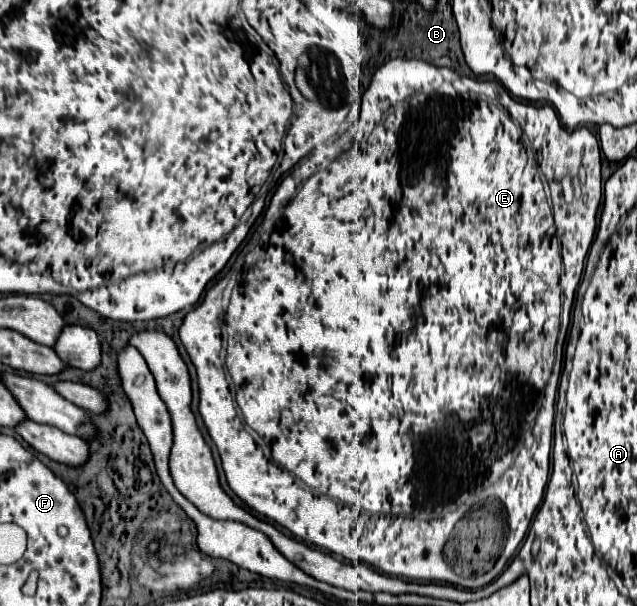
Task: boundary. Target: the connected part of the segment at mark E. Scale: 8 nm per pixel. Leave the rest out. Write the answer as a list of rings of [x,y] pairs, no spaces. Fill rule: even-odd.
[[[396,58],[396,59],[392,59],[392,60],[390,60],[390,61],[387,61],[387,63],[385,63],[385,65],[383,65],[383,67],[379,67],[379,69],[377,69],[377,71],[375,71],[375,75],[373,75],[373,79],[371,79],[371,85],[369,85],[369,89],[365,89],[365,91],[364,91],[364,92],[363,92],[363,94],[362,94],[362,99],[361,99],[361,112],[360,112],[360,118],[359,118],[359,123],[357,123],[357,125],[355,125],[355,127],[351,127],[351,129],[349,129],[349,131],[347,131],[347,133],[345,133],[345,135],[343,135],[343,137],[341,137],[341,139],[339,139],[339,141],[337,141],[337,143],[335,143],[335,147],[333,147],[333,150],[332,150],[332,149],[330,149],[330,147],[328,147],[328,148],[326,148],[326,149],[319,149],[319,148],[318,148],[318,149],[317,149],[317,148],[316,148],[316,149],[314,149],[314,151],[313,151],[313,152],[312,152],[312,153],[311,153],[311,154],[310,154],[310,155],[309,155],[309,156],[307,156],[307,157],[304,157],[304,158],[303,158],[303,159],[301,159],[301,160],[300,160],[300,161],[299,161],[299,163],[298,163],[298,164],[297,164],[297,165],[296,165],[296,166],[295,166],[295,167],[294,167],[294,169],[293,169],[293,171],[291,171],[291,172],[289,172],[289,173],[288,173],[288,175],[287,175],[287,176],[286,176],[286,177],[285,177],[285,179],[283,179],[283,183],[281,183],[281,185],[279,185],[279,189],[277,189],[277,191],[275,191],[275,195],[273,195],[273,201],[271,201],[271,207],[269,207],[269,213],[267,213],[267,219],[269,219],[269,225],[267,225],[267,231],[265,231],[265,233],[263,233],[263,235],[261,235],[261,241],[259,241],[259,245],[257,245],[257,247],[255,247],[255,249],[253,249],[253,251],[251,251],[251,253],[247,253],[247,257],[245,257],[245,261],[243,261],[243,269],[241,269],[241,273],[239,273],[239,275],[237,275],[237,274],[236,274],[236,272],[235,272],[235,271],[233,271],[233,272],[229,272],[229,273],[228,273],[228,274],[226,274],[226,275],[225,275],[225,276],[224,276],[224,277],[223,277],[223,278],[222,278],[222,279],[221,279],[221,280],[219,280],[219,281],[218,281],[218,282],[217,282],[217,283],[215,283],[215,284],[214,284],[214,285],[213,285],[213,287],[211,287],[211,289],[209,289],[209,291],[207,291],[207,295],[205,295],[205,299],[203,299],[203,303],[201,303],[201,305],[197,305],[197,307],[195,307],[195,309],[193,309],[193,311],[189,311],[189,313],[187,313],[187,315],[185,315],[185,319],[183,319],[183,325],[181,325],[181,329],[179,329],[179,337],[181,337],[181,341],[183,341],[183,345],[185,345],[185,349],[187,349],[187,353],[189,353],[189,357],[191,357],[191,361],[193,361],[193,365],[195,365],[195,369],[196,369],[196,372],[197,372],[197,379],[198,379],[198,385],[199,385],[199,393],[200,393],[200,395],[199,395],[199,413],[200,413],[200,415],[201,415],[201,418],[202,418],[202,420],[203,420],[203,423],[204,423],[204,426],[205,426],[205,428],[206,428],[206,430],[207,430],[207,431],[209,431],[209,435],[210,435],[210,437],[211,437],[211,439],[213,439],[213,443],[215,443],[215,445],[216,445],[216,447],[217,447],[217,449],[218,449],[218,451],[219,451],[219,455],[220,455],[220,457],[221,457],[221,462],[222,462],[222,468],[223,468],[223,471],[224,471],[224,473],[225,473],[225,477],[226,477],[226,480],[227,480],[227,483],[229,483],[229,487],[231,487],[231,489],[233,489],[233,491],[235,491],[235,495],[237,495],[237,497],[239,497],[239,499],[243,499],[243,501],[245,501],[245,503],[247,503],[247,505],[249,505],[249,507],[253,507],[253,509],[255,509],[255,511],[257,511],[257,513],[261,513],[261,515],[265,515],[265,517],[269,517],[269,519],[273,519],[273,521],[277,521],[277,523],[279,523],[279,525],[281,525],[281,527],[285,527],[285,529],[289,529],[289,531],[291,531],[291,533],[293,533],[293,535],[295,535],[295,538],[297,538],[297,539],[303,539],[303,541],[307,541],[307,543],[309,543],[309,544],[312,544],[312,545],[316,545],[316,546],[317,546],[317,547],[318,547],[318,548],[319,548],[319,549],[321,549],[321,550],[324,550],[324,551],[326,551],[326,552],[329,552],[329,553],[332,553],[332,554],[335,554],[335,555],[337,555],[337,556],[338,556],[338,557],[340,557],[340,558],[342,558],[342,559],[344,559],[344,560],[346,560],[346,559],[347,559],[347,560],[348,560],[348,561],[353,561],[353,563],[367,563],[367,565],[371,565],[371,567],[373,567],[373,569],[377,569],[377,571],[381,571],[381,573],[385,573],[385,575],[391,575],[391,577],[401,577],[401,579],[409,579],[409,581],[447,581],[447,583],[453,583],[453,585],[455,585],[455,587],[465,587],[465,589],[479,589],[479,587],[485,587],[485,581],[481,581],[481,579],[475,579],[475,578],[476,578],[476,577],[477,577],[477,576],[479,576],[479,577],[480,577],[480,576],[483,576],[483,575],[484,575],[484,574],[485,574],[485,573],[486,573],[486,572],[488,572],[488,571],[489,571],[489,570],[491,570],[491,569],[492,569],[492,568],[493,568],[493,565],[495,565],[495,563],[496,563],[496,561],[497,561],[497,559],[499,559],[499,557],[501,557],[501,559],[499,559],[499,563],[501,563],[501,565],[507,565],[507,561],[509,561],[509,559],[511,559],[511,557],[513,557],[513,553],[515,553],[515,551],[517,551],[517,550],[518,550],[518,548],[519,548],[519,545],[520,545],[520,543],[521,543],[521,541],[523,541],[523,538],[524,538],[524,537],[525,537],[525,535],[527,535],[527,529],[529,529],[529,525],[531,525],[531,519],[533,519],[533,515],[535,515],[535,511],[537,511],[537,507],[539,507],[539,503],[541,503],[541,499],[543,499],[543,493],[545,493],[545,489],[546,489],[546,487],[547,487],[547,484],[548,484],[548,481],[549,481],[549,475],[550,475],[550,454],[551,454],[551,449],[552,449],[552,441],[553,441],[553,421],[554,421],[554,416],[555,416],[555,403],[556,403],[556,396],[557,396],[557,393],[558,393],[558,385],[559,385],[559,379],[560,379],[560,374],[561,374],[561,370],[562,370],[562,364],[563,364],[563,356],[564,356],[564,346],[565,346],[565,343],[566,343],[566,339],[567,339],[567,335],[568,335],[568,331],[569,331],[569,327],[570,327],[570,322],[571,322],[571,314],[572,314],[572,309],[573,309],[573,304],[574,304],[574,300],[575,300],[575,294],[576,294],[576,289],[577,289],[577,286],[578,286],[578,284],[579,284],[579,281],[581,281],[581,275],[582,275],[582,273],[583,273],[583,267],[584,267],[584,265],[585,265],[585,259],[586,259],[586,257],[587,257],[587,254],[588,254],[588,251],[589,251],[589,249],[590,249],[590,247],[591,247],[591,244],[592,244],[592,242],[593,242],[593,240],[594,240],[594,237],[595,237],[595,234],[596,234],[596,229],[597,229],[597,228],[596,228],[596,227],[597,227],[597,218],[596,218],[596,216],[597,216],[597,213],[598,213],[598,211],[600,211],[600,210],[599,210],[599,209],[600,209],[600,207],[601,207],[601,204],[600,204],[600,203],[601,203],[601,199],[603,199],[603,189],[601,189],[601,185],[603,185],[603,183],[601,183],[601,151],[599,151],[599,141],[597,141],[597,137],[595,137],[595,135],[593,135],[593,133],[591,133],[591,131],[589,131],[589,129],[585,129],[585,127],[581,127],[581,129],[575,129],[575,131],[565,131],[565,127],[563,127],[563,125],[561,125],[561,121],[559,121],[559,117],[557,117],[557,115],[555,115],[555,109],[553,109],[553,107],[551,107],[551,105],[541,105],[541,107],[537,107],[537,105],[531,105],[531,103],[523,103],[523,101],[517,101],[517,99],[513,99],[513,97],[511,97],[511,95],[509,95],[509,93],[507,93],[507,91],[505,91],[505,89],[503,89],[503,87],[501,87],[501,83],[497,83],[497,81],[475,81],[475,79],[469,79],[469,77],[459,77],[459,75],[457,75],[457,73],[455,73],[455,71],[453,71],[453,69],[447,69],[447,67],[435,67],[435,65],[429,65],[429,63],[425,63],[425,61],[421,61],[421,60],[418,60],[418,59],[403,59],[403,58]],[[525,119],[527,119],[527,139],[529,139],[529,145],[527,145],[527,151],[525,151],[525,133],[523,133],[523,127],[525,127]],[[223,323],[225,323],[225,329],[227,329],[227,355],[225,355],[225,365],[227,365],[227,371],[229,371],[229,375],[231,375],[231,379],[233,379],[233,383],[235,383],[235,399],[237,399],[237,405],[239,405],[239,409],[241,409],[241,413],[243,413],[243,419],[245,419],[245,423],[247,423],[247,425],[246,425],[246,424],[244,424],[244,423],[243,423],[243,421],[241,421],[241,419],[240,419],[240,418],[239,418],[239,417],[237,417],[237,409],[235,409],[235,407],[233,407],[233,402],[234,402],[234,398],[233,398],[233,395],[234,395],[234,392],[233,392],[233,390],[231,390],[231,388],[229,388],[229,383],[227,383],[227,379],[225,379],[225,375],[226,375],[226,374],[225,374],[225,372],[226,372],[226,369],[225,369],[225,367],[224,367],[224,366],[223,366],[223,363],[222,363],[222,361],[221,361],[221,357],[219,357],[219,355],[221,355],[221,350],[222,350],[222,347],[223,347],[223,346],[222,346],[222,345],[221,345],[221,339],[222,339],[222,331],[221,331],[221,327],[222,327],[222,325],[223,325]],[[281,467],[285,467],[285,469],[287,469],[287,471],[291,471],[291,473],[281,473]],[[489,467],[507,467],[507,469],[509,469],[509,471],[503,471],[503,475],[501,475],[501,479],[497,479],[497,483],[493,483],[493,487],[491,487],[491,497],[493,497],[493,495],[497,495],[497,499],[501,499],[501,503],[505,503],[505,509],[507,509],[507,517],[509,517],[509,511],[519,511],[519,517],[515,517],[515,515],[513,515],[513,517],[509,517],[509,539],[505,539],[505,551],[503,551],[503,553],[501,553],[501,547],[499,547],[499,545],[497,545],[497,537],[501,537],[501,535],[503,535],[503,525],[505,525],[505,523],[507,523],[507,519],[505,519],[505,513],[503,513],[503,505],[501,505],[501,503],[499,503],[499,501],[497,501],[497,499],[489,499],[489,501],[485,501],[485,503],[483,503],[483,505],[481,505],[481,507],[477,507],[477,509],[473,509],[473,511],[469,511],[469,513],[467,513],[467,515],[465,515],[465,517],[463,517],[463,519],[459,519],[459,515],[457,515],[457,507],[461,507],[461,493],[465,493],[465,483],[477,483],[477,485],[481,485],[481,483],[485,483],[485,481],[483,481],[483,479],[485,479],[485,471],[489,471]]]

